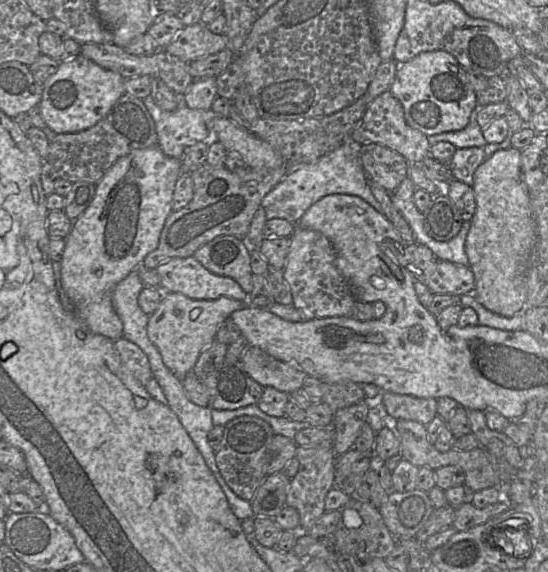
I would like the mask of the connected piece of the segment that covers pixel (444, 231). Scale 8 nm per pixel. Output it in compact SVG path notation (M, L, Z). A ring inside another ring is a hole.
M445 190L432 195L428 207L423 212L424 229L433 239L447 242L461 230L463 220Z

